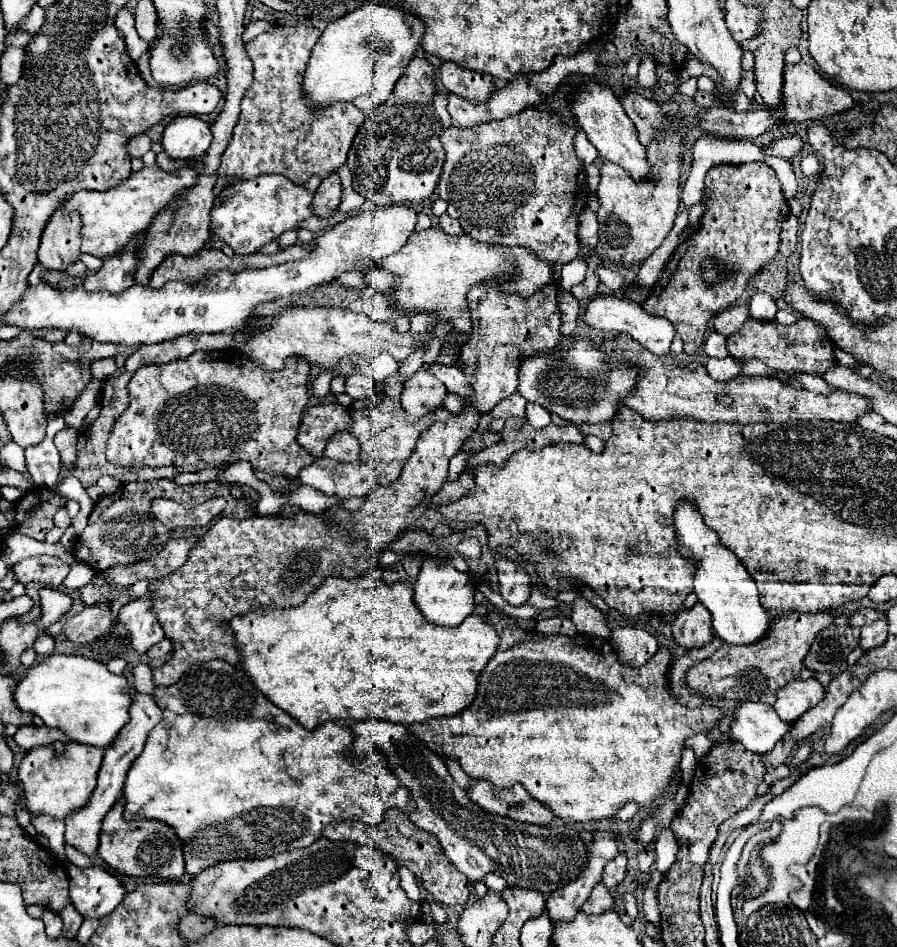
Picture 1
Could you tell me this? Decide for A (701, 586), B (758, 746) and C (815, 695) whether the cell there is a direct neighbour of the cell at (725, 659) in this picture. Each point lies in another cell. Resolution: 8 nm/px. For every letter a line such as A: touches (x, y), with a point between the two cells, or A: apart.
A: touches (754, 642)
B: touches (756, 701)
C: touches (781, 687)

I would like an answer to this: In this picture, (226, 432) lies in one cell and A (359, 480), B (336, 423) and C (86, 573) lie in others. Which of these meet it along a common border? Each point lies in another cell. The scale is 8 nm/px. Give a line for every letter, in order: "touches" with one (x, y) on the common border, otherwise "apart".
A: touches (303, 467)
B: touches (296, 436)
C: apart

